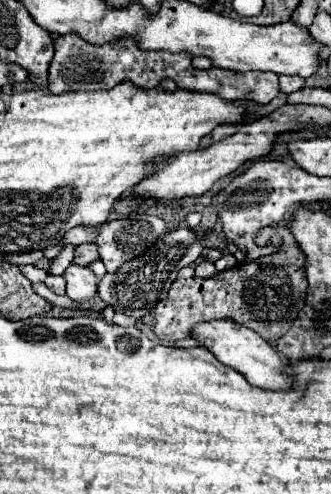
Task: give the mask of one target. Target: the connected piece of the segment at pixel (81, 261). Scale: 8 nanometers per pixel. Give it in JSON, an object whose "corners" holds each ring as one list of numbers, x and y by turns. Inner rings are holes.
{"corners":[[79,244,79,246,77,246,77,250,75,250,73,264,79,264,79,266,89,266,93,260,99,260,97,244]]}

